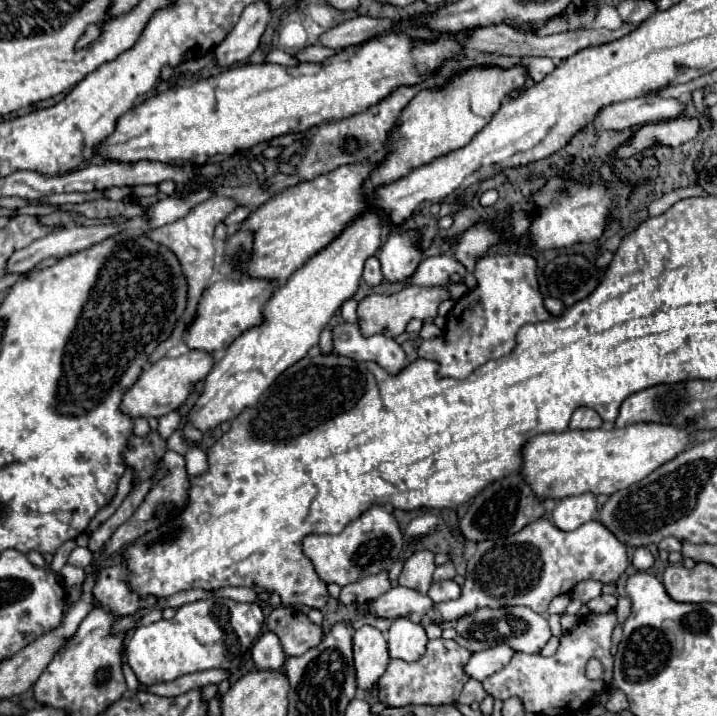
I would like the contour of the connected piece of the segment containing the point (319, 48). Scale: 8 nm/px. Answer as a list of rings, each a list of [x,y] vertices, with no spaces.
[[[311,45],[311,47],[305,47],[303,51],[299,51],[295,57],[299,61],[309,61],[309,63],[325,63],[331,55],[337,55],[339,51],[331,51],[329,47],[323,47],[323,45]]]

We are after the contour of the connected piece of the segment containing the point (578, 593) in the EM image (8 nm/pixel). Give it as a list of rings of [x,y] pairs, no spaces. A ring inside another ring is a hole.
[[[583,581],[583,583],[577,583],[573,589],[571,589],[571,599],[579,599],[583,603],[589,603],[591,599],[599,597],[601,595],[601,583],[599,581]]]

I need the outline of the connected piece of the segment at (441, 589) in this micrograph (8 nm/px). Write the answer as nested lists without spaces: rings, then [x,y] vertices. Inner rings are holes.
[[[435,581],[429,587],[429,597],[433,599],[433,603],[457,599],[459,595],[461,595],[461,587],[455,581]]]

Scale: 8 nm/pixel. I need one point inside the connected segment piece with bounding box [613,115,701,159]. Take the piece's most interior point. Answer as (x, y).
(675, 132)

